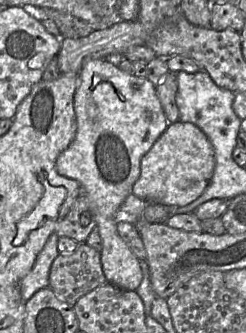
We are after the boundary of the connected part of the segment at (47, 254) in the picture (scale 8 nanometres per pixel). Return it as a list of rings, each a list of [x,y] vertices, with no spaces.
[[[55,232],[51,234],[38,254],[32,270],[20,281],[20,292],[24,302],[27,302],[39,290],[49,287],[50,268],[59,255],[58,239]]]

